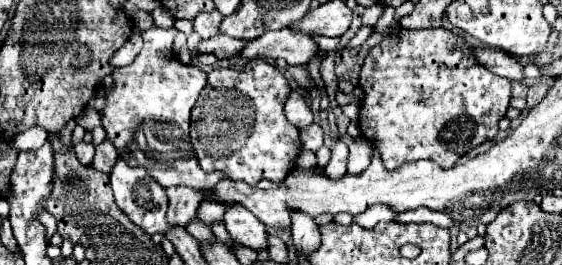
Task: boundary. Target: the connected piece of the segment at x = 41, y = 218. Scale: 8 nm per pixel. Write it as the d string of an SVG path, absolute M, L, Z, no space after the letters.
M46 210L39 211L36 218L45 227L46 237L49 243L51 237L53 236L53 234L56 232L57 229L56 219L51 213L48 213L48 211Z

